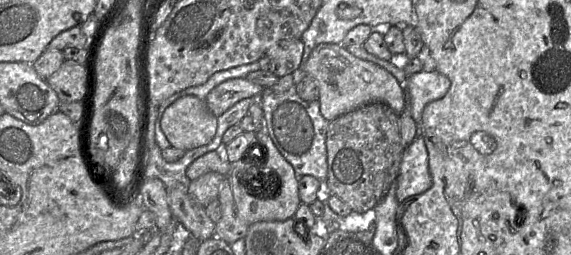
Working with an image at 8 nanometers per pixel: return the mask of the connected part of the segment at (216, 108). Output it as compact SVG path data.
M233 78L212 89L205 102L209 110L219 117L242 99L255 98L255 101L261 101L260 94L263 89L246 78Z

